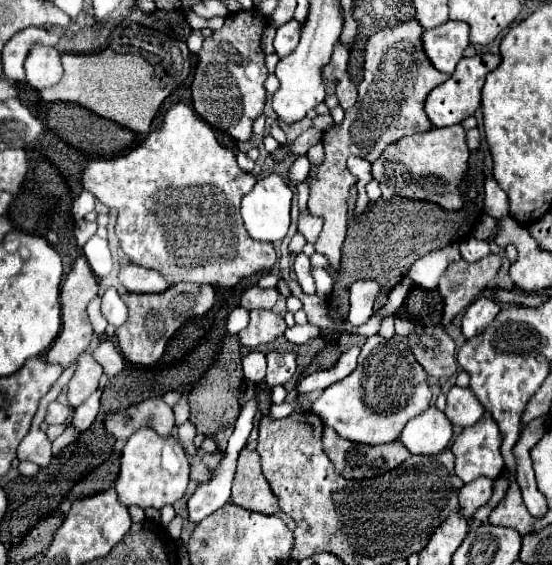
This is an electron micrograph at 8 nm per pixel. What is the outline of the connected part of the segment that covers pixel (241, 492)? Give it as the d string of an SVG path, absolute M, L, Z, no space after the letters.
M243 447L239 453L239 465L237 465L237 473L233 479L231 501L239 507L249 509L249 511L259 511L265 515L277 515L289 525L289 529L295 527L293 517L289 517L281 511L275 495L271 493L263 473L261 473L259 453L251 451L247 447Z

